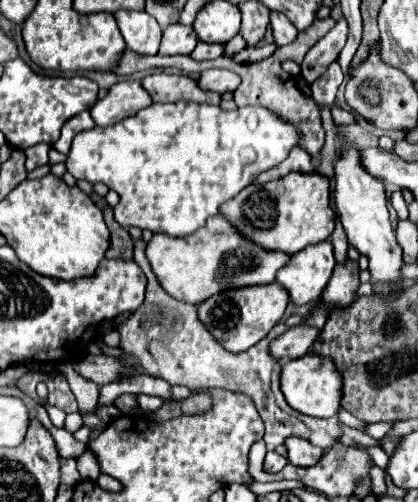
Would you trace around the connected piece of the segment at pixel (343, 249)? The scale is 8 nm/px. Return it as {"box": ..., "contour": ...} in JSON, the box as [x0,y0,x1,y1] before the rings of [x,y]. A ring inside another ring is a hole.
{"box":[331,220,347,264],"contour":[[[337,220],[337,226],[331,234],[331,244],[333,244],[333,250],[335,250],[335,260],[339,264],[343,264],[347,260],[347,240],[343,236],[343,226],[339,224],[339,220]]]}

